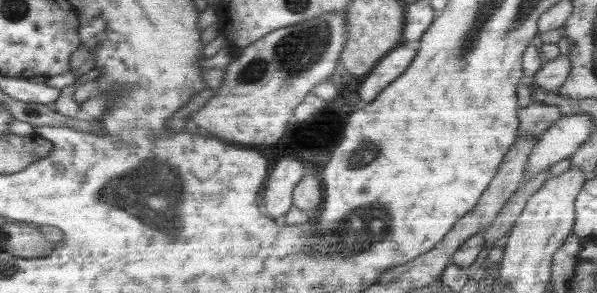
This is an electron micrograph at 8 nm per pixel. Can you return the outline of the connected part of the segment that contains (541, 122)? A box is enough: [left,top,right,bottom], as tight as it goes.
[519,102,562,136]

